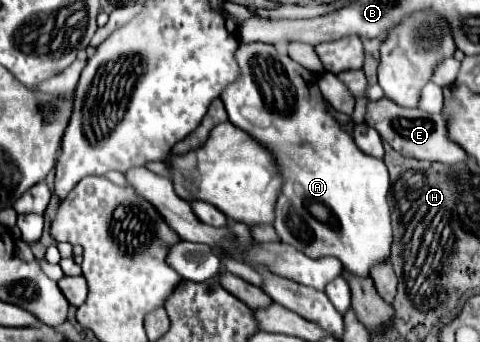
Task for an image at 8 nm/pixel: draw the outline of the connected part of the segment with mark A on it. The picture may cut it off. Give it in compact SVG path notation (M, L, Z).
M263 42L241 44L237 50L237 62L241 78L221 92L221 100L229 114L229 122L249 132L255 140L261 140L271 148L279 162L285 184L275 206L273 226L281 242L291 244L309 258L335 256L349 274L369 278L373 266L391 258L393 244L391 210L387 204L389 174L385 162L363 154L351 136L343 132L339 122L327 112L319 94L317 74L293 62L287 54L279 54L275 46Z

